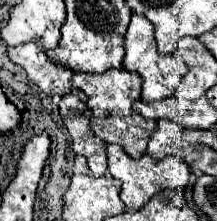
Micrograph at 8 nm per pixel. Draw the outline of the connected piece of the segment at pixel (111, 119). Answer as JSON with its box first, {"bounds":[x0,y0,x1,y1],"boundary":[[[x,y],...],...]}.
{"bounds":[73,68,155,158],"boundary":[[[109,68],[103,74],[91,72],[75,72],[73,86],[87,94],[87,108],[91,110],[91,130],[105,144],[123,146],[133,158],[141,158],[147,152],[149,136],[155,130],[155,120],[147,120],[133,112],[131,104],[141,94],[141,76],[137,72],[129,72],[125,68]]]}

